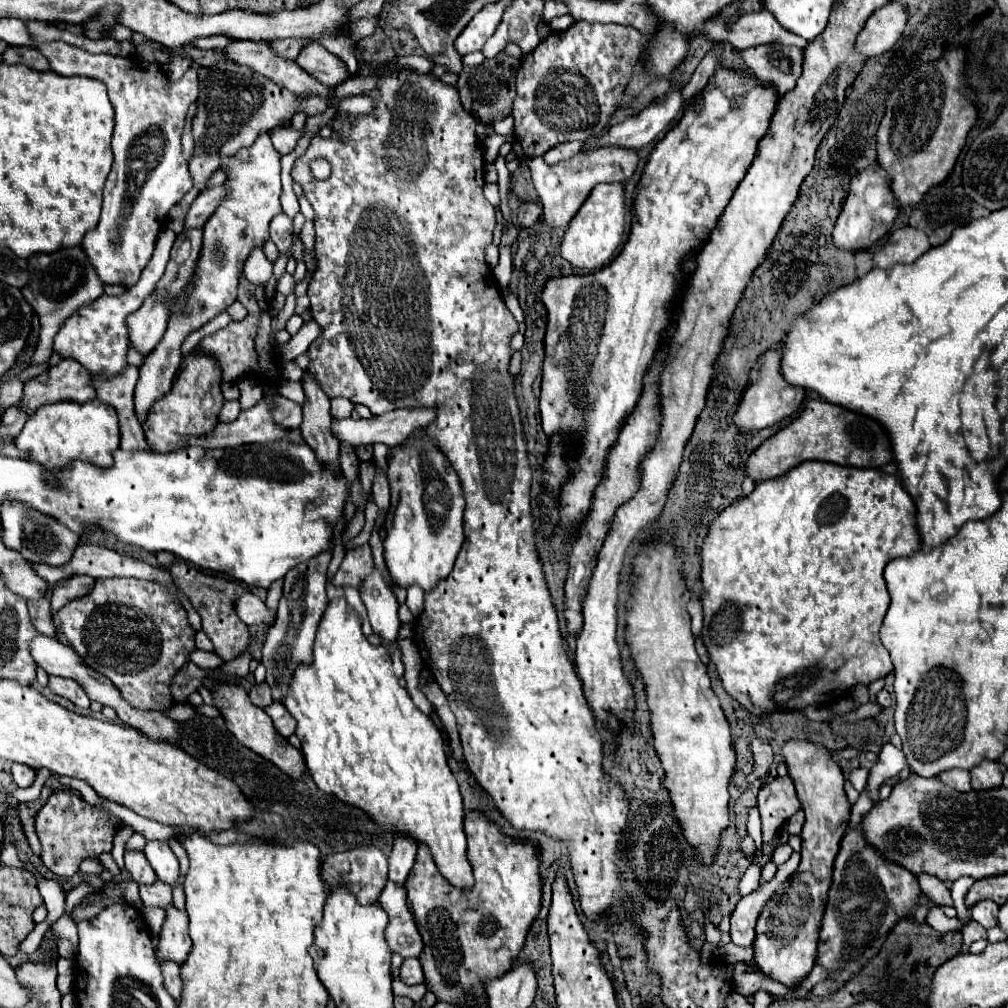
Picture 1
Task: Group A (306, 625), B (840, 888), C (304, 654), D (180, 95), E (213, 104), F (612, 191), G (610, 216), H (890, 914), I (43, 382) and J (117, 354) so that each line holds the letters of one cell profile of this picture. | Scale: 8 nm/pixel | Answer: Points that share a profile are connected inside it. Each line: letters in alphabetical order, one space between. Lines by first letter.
A C
B H
D
E
F G
I
J

